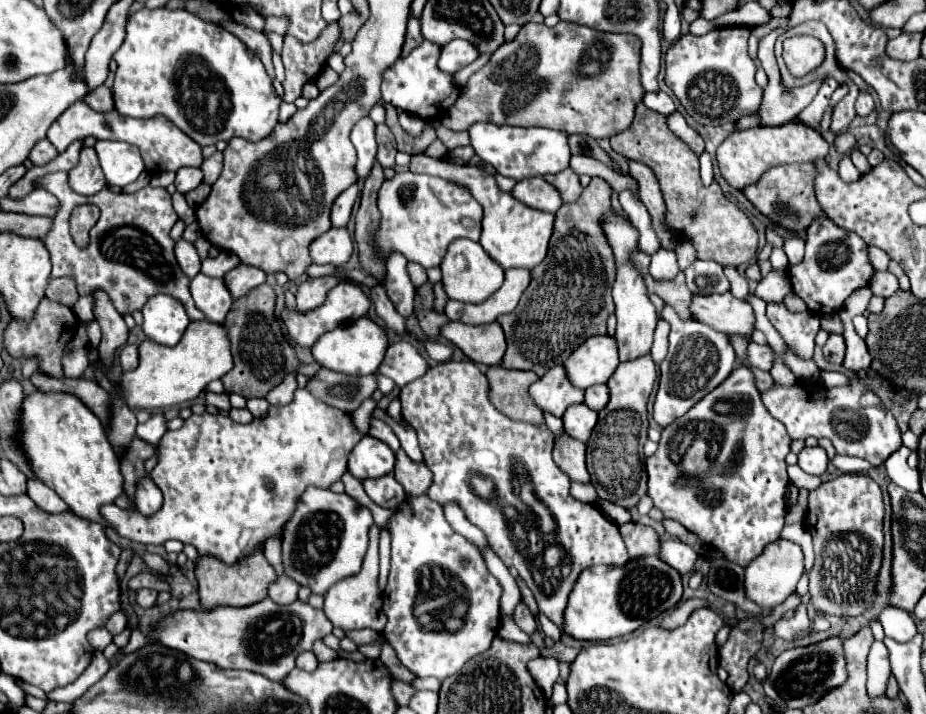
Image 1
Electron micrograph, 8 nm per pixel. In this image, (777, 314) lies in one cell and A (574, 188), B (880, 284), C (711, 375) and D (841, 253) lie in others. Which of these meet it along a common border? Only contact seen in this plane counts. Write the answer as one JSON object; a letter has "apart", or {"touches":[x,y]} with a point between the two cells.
{"A":"apart","B":"apart","C":"apart","D":{"touches":[812,312]}}

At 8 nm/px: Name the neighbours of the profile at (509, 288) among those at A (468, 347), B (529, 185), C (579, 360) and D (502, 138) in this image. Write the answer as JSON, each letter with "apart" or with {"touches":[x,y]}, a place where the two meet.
{"A":{"touches":[472,324]},"B":"apart","C":"apart","D":"apart"}

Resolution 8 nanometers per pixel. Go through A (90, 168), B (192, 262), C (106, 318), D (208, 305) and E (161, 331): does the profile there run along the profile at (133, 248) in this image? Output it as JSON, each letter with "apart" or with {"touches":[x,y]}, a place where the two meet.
{"A":{"touches":[81,193]},"B":{"touches":[178,262]},"C":{"touches":[109,300]},"D":{"touches":[194,302]},"E":{"touches":[171,296]}}

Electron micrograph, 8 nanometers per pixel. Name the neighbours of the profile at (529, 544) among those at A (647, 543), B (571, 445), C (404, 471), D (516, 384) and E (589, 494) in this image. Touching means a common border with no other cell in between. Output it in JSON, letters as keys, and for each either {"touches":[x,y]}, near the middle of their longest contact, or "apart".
{"A":{"touches":[623,542]},"B":{"touches":[556,462]},"C":{"touches":[432,476]},"D":{"touches":[505,413]},"E":{"touches":[579,499]}}

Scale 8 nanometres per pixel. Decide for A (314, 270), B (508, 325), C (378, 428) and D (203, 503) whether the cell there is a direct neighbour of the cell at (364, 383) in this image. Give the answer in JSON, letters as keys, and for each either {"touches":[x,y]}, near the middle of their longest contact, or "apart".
{"A":"apart","B":"apart","C":"apart","D":{"touches":[326,402]}}

